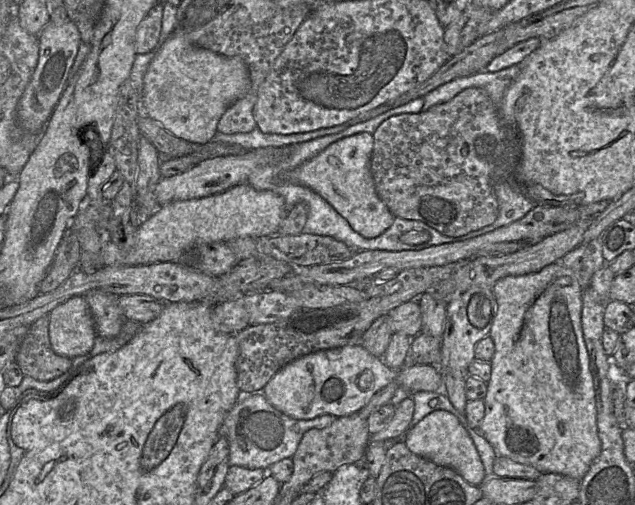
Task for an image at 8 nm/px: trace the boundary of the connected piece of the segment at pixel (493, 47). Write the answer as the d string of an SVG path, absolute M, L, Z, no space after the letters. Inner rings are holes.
M503 29L494 31L493 33L486 34L479 39L477 39L472 45L465 48L461 53L458 55L455 55L447 60L447 62L435 73L433 74L429 79L427 79L425 82L419 84L415 88L409 90L408 92L402 94L401 96L397 97L394 100L388 101L372 110L366 111L359 115L358 117L351 119L350 121L338 125L343 126L343 128L349 128L350 126L354 124L363 123L365 121L370 120L372 118L377 117L380 114L383 114L391 109L394 109L396 107L405 105L409 103L412 100L415 100L419 97L423 97L430 91L436 89L437 87L448 83L456 78L459 77L466 77L470 75L474 75L486 68L486 66L498 55L501 55L505 51L507 51L509 47L507 47L507 40L505 39L505 32Z

